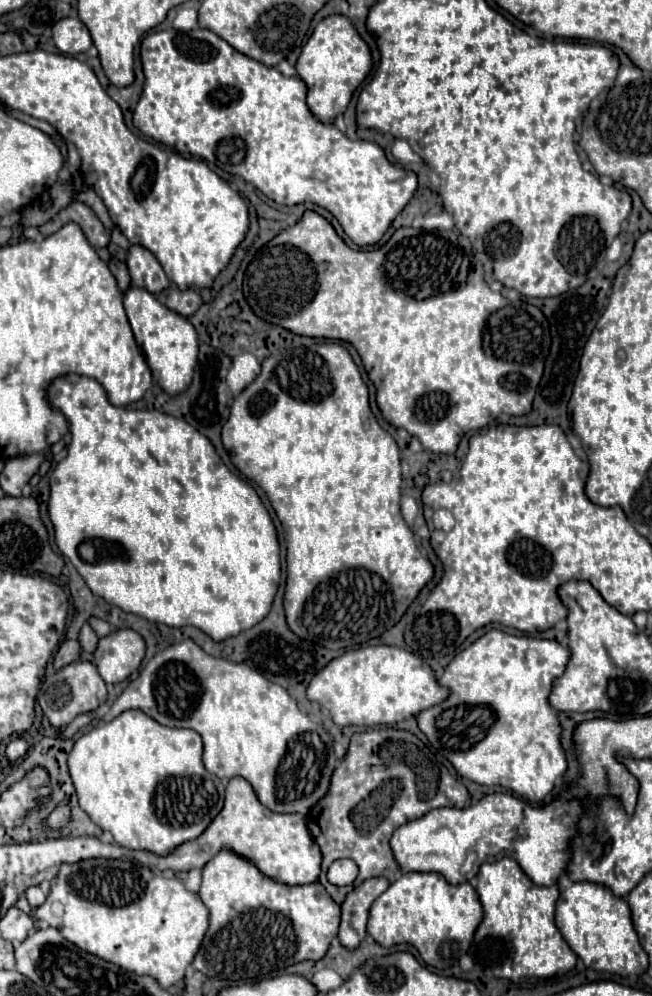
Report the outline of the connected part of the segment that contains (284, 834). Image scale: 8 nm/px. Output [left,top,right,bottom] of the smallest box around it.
[154,778,320,884]

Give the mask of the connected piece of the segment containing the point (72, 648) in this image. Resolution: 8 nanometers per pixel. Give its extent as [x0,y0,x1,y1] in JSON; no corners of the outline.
[52,640,80,670]

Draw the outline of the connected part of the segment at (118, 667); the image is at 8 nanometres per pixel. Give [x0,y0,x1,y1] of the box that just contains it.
[94,628,144,684]

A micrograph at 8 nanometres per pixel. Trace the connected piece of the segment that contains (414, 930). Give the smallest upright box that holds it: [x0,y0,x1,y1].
[368,872,482,970]

